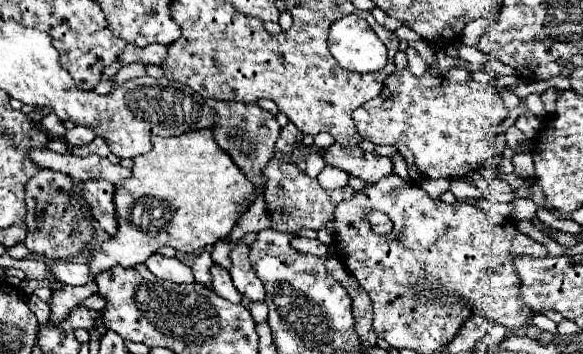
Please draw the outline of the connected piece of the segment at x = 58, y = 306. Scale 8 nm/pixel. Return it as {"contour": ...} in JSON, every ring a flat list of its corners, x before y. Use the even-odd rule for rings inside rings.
{"contour":[[62,283,60,289,52,289,52,303,50,303,50,309,52,309,52,321,58,323,62,321,68,311,72,307,76,307,78,303,82,303,88,295,96,293,96,283,86,283,84,287,70,287,66,283]]}

